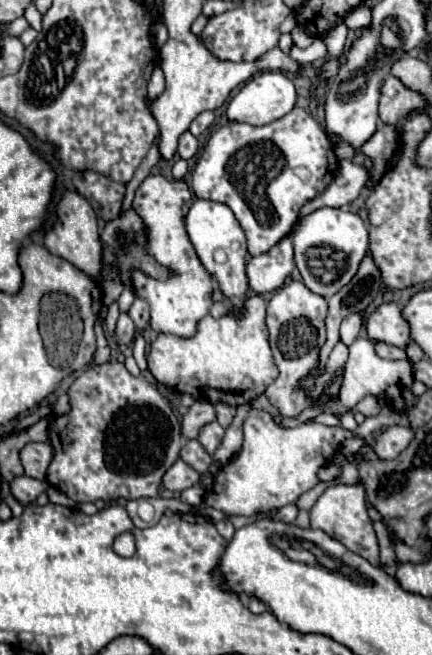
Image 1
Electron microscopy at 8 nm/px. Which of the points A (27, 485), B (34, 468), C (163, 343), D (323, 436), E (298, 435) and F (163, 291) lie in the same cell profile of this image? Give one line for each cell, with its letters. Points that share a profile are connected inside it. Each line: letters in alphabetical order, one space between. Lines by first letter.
A
B
C
D E
F

